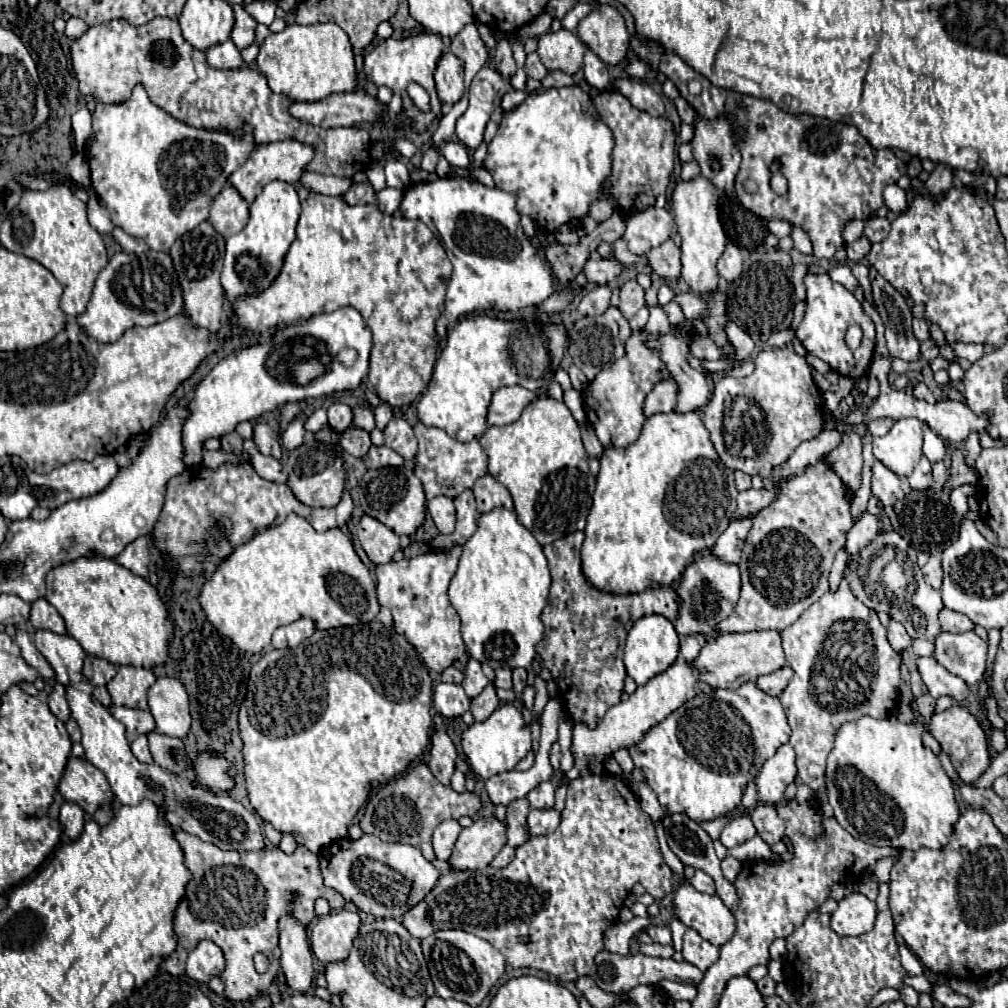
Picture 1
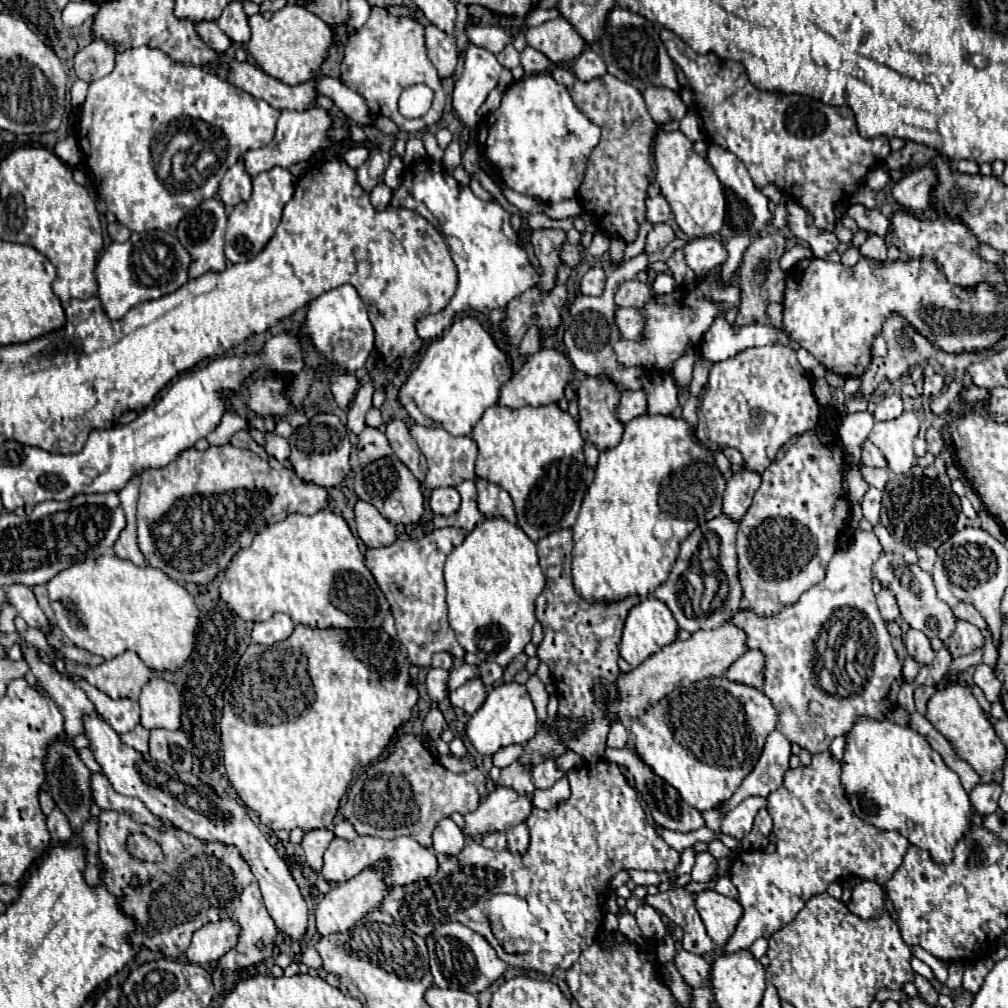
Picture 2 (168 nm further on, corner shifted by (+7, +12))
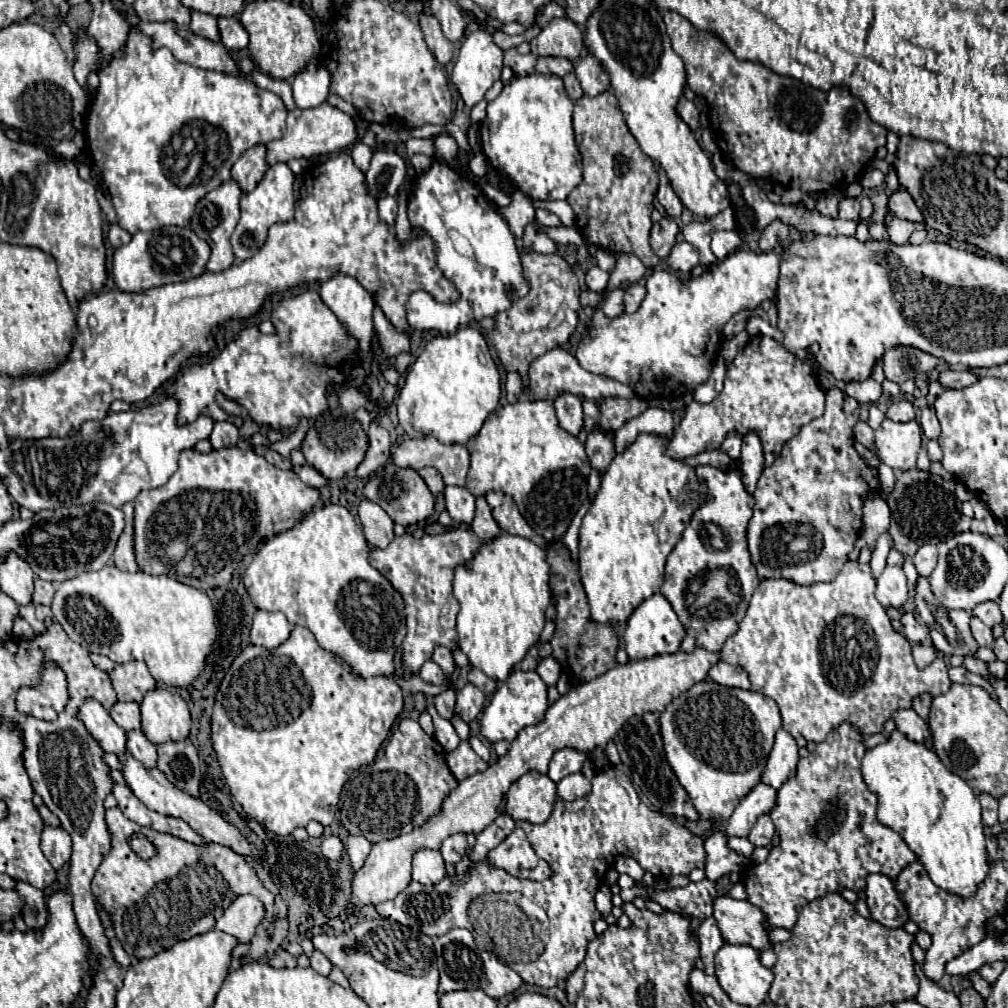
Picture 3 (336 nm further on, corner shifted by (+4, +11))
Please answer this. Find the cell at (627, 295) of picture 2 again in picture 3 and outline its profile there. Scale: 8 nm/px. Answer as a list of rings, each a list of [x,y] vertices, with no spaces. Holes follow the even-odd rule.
[[[631,284],[627,290],[625,290],[625,312],[627,314],[633,314],[641,302],[645,298],[645,286],[641,284]]]

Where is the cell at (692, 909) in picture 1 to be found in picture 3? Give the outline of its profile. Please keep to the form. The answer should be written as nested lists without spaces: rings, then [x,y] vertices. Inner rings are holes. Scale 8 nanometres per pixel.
[[[729,896],[715,898],[713,918],[725,942],[747,944],[755,950],[765,950],[769,946],[767,930],[763,926],[763,914],[747,900],[733,900]]]

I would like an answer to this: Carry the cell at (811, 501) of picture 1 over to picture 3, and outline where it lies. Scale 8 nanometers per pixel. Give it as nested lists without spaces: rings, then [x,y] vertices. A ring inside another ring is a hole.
[[[831,388],[827,390],[827,404],[825,404],[825,412],[821,418],[817,420],[811,420],[809,424],[805,424],[799,434],[789,440],[781,452],[781,456],[773,462],[773,466],[765,468],[759,482],[757,482],[757,490],[753,494],[755,498],[755,508],[753,508],[753,516],[749,520],[749,528],[747,528],[747,548],[749,548],[749,554],[751,554],[751,562],[753,566],[757,568],[757,576],[759,580],[773,580],[773,578],[783,578],[783,580],[789,580],[789,582],[795,582],[799,586],[813,586],[817,582],[833,582],[837,572],[843,568],[843,564],[847,562],[847,554],[853,550],[855,546],[855,540],[859,536],[859,530],[861,530],[861,504],[865,498],[871,498],[871,496],[877,496],[877,490],[879,490],[879,476],[877,476],[877,470],[865,466],[865,462],[859,458],[857,450],[853,448],[853,426],[859,422],[859,402],[849,398],[843,390],[839,388]]]

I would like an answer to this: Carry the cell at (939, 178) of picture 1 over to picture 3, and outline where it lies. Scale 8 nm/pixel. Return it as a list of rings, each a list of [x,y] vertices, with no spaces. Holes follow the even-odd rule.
[[[897,190],[891,198],[889,198],[889,208],[893,210],[893,214],[897,218],[905,218],[911,222],[923,222],[923,214],[917,208],[915,200],[911,198],[911,194],[907,190]]]

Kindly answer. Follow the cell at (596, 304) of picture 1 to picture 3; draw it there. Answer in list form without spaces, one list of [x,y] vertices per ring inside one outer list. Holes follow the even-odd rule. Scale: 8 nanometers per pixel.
[[[593,266],[587,276],[585,276],[585,282],[587,282],[587,288],[593,290],[593,292],[603,292],[607,288],[607,282],[609,282],[609,272]]]

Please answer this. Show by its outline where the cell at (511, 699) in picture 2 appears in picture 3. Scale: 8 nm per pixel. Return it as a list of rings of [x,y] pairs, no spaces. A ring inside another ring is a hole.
[[[517,670],[503,684],[499,684],[497,692],[491,696],[489,704],[485,706],[481,720],[479,720],[481,722],[481,734],[491,744],[501,742],[501,740],[511,742],[511,740],[515,740],[515,736],[521,728],[539,724],[545,718],[547,706],[549,706],[547,704],[547,686],[539,678],[539,674]]]

